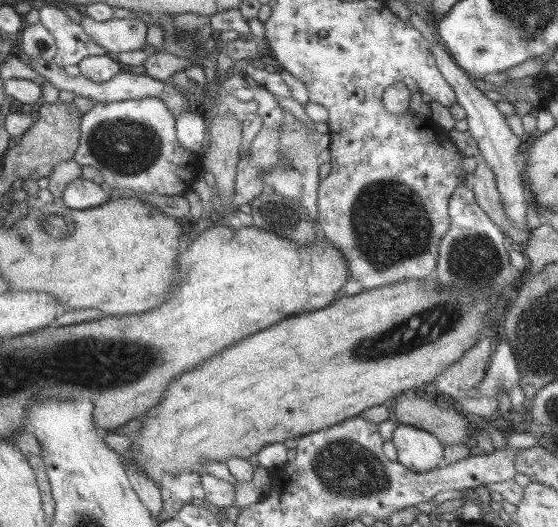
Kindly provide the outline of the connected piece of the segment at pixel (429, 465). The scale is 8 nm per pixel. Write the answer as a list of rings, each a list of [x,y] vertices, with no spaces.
[[[397,423],[390,441],[396,450],[396,461],[409,472],[423,473],[442,464],[442,444],[418,427]]]

